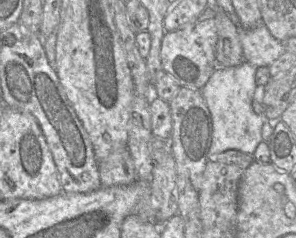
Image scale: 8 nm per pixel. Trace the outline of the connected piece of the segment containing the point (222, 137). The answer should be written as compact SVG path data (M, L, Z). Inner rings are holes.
M244 61L234 67L217 67L206 85L200 90L210 111L213 135L208 160L216 160L219 154L236 150L253 156L258 145L263 142L262 128L269 121L265 116L257 115L252 107L256 93L256 69Z

